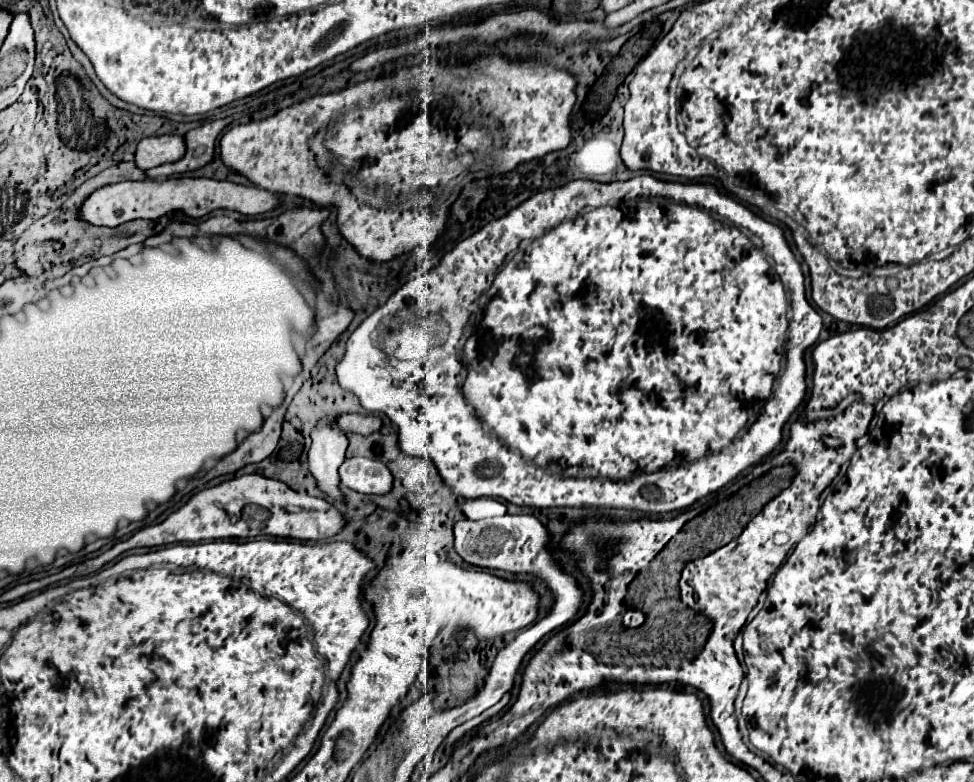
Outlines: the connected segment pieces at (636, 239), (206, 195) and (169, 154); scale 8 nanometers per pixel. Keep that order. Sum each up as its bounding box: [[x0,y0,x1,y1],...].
[[336,175,822,513],[78,179,282,227],[134,135,184,171]]

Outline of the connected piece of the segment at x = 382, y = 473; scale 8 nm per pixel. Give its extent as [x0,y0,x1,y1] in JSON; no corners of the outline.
[340,457,392,495]

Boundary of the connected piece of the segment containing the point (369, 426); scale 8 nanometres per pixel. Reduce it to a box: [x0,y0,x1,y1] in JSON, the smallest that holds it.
[338,413,382,435]

